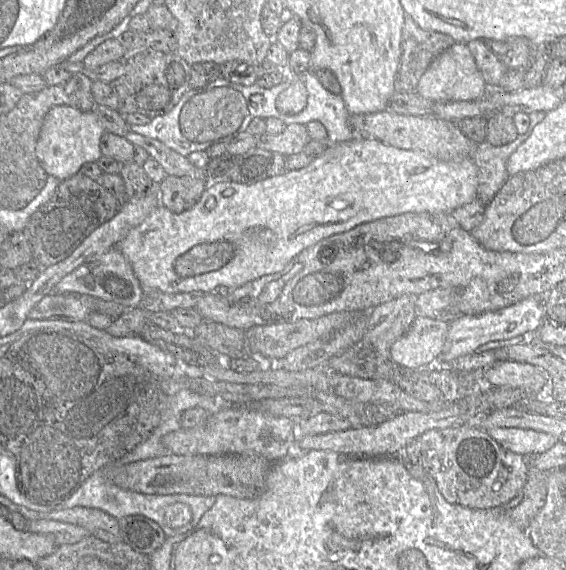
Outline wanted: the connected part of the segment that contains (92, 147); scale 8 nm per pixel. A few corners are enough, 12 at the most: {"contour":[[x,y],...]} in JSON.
{"contour":[[55,106],[36,155],[65,180],[100,159],[95,111]]}

